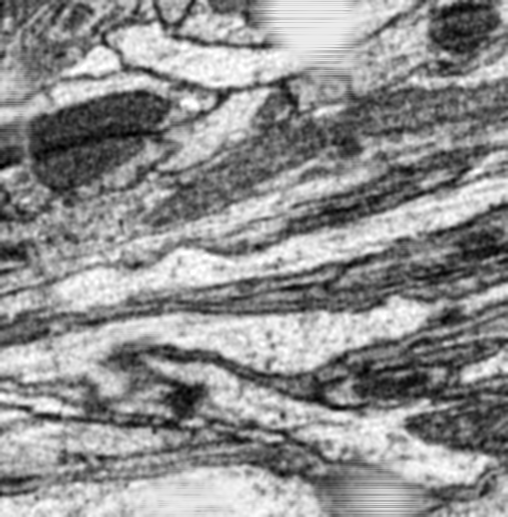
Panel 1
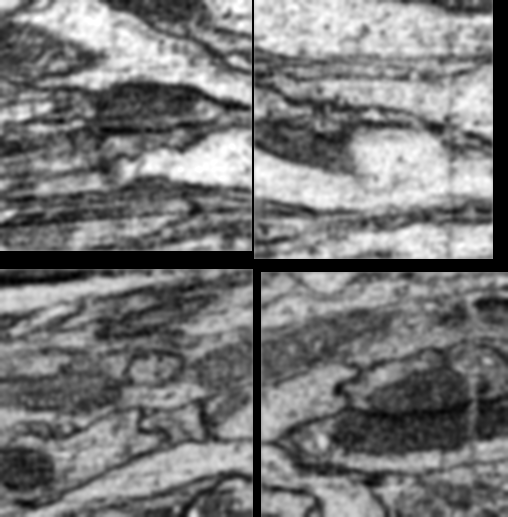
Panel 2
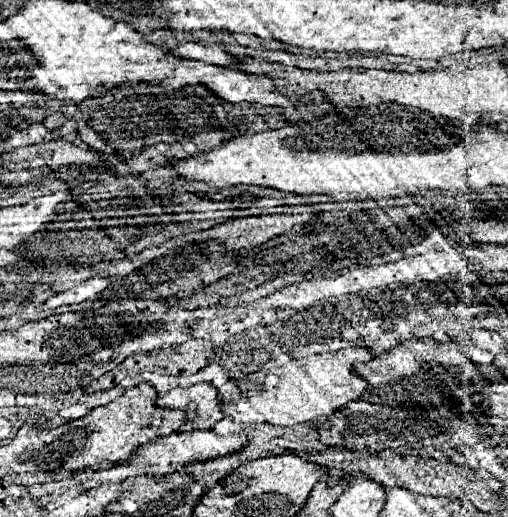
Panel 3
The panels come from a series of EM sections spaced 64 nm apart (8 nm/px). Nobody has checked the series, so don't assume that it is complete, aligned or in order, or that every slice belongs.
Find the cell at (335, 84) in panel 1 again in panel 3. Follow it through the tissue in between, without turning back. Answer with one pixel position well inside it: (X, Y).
(200, 402)

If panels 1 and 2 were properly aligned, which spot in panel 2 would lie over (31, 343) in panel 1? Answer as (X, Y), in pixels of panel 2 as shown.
(470, 204)

